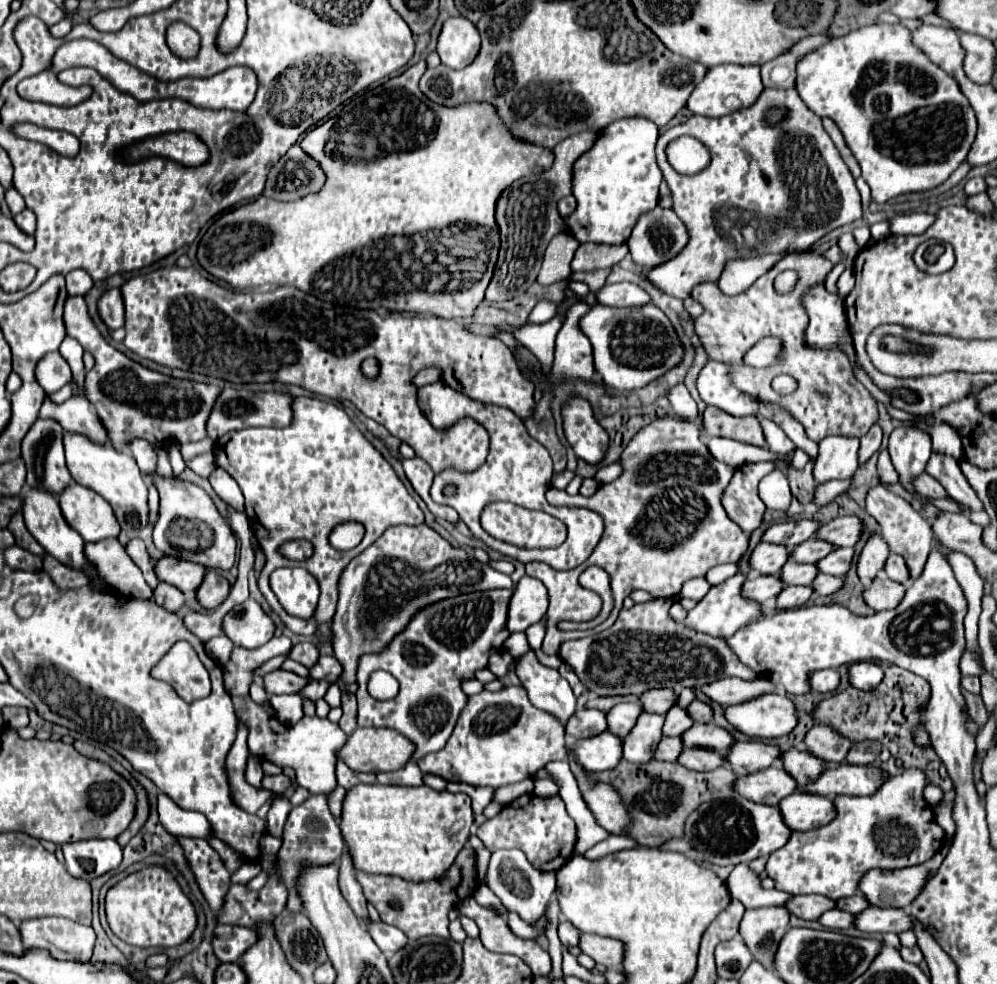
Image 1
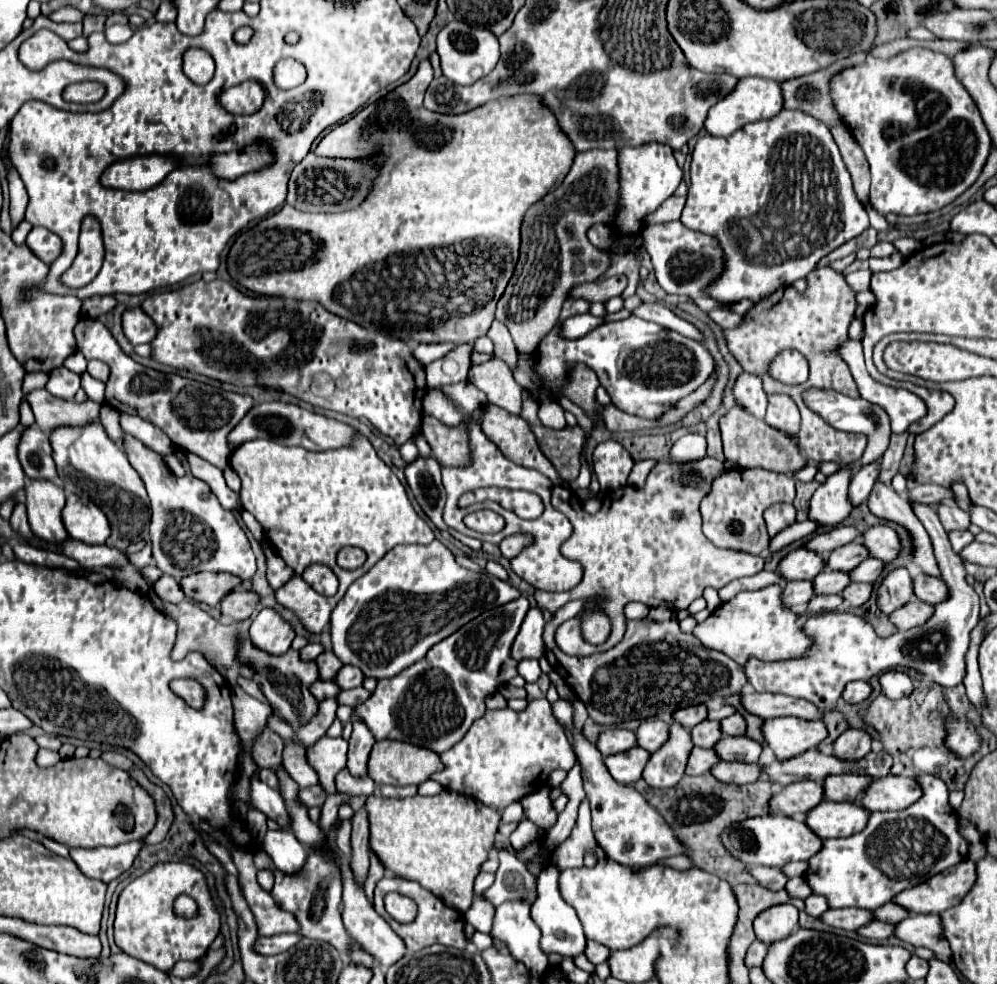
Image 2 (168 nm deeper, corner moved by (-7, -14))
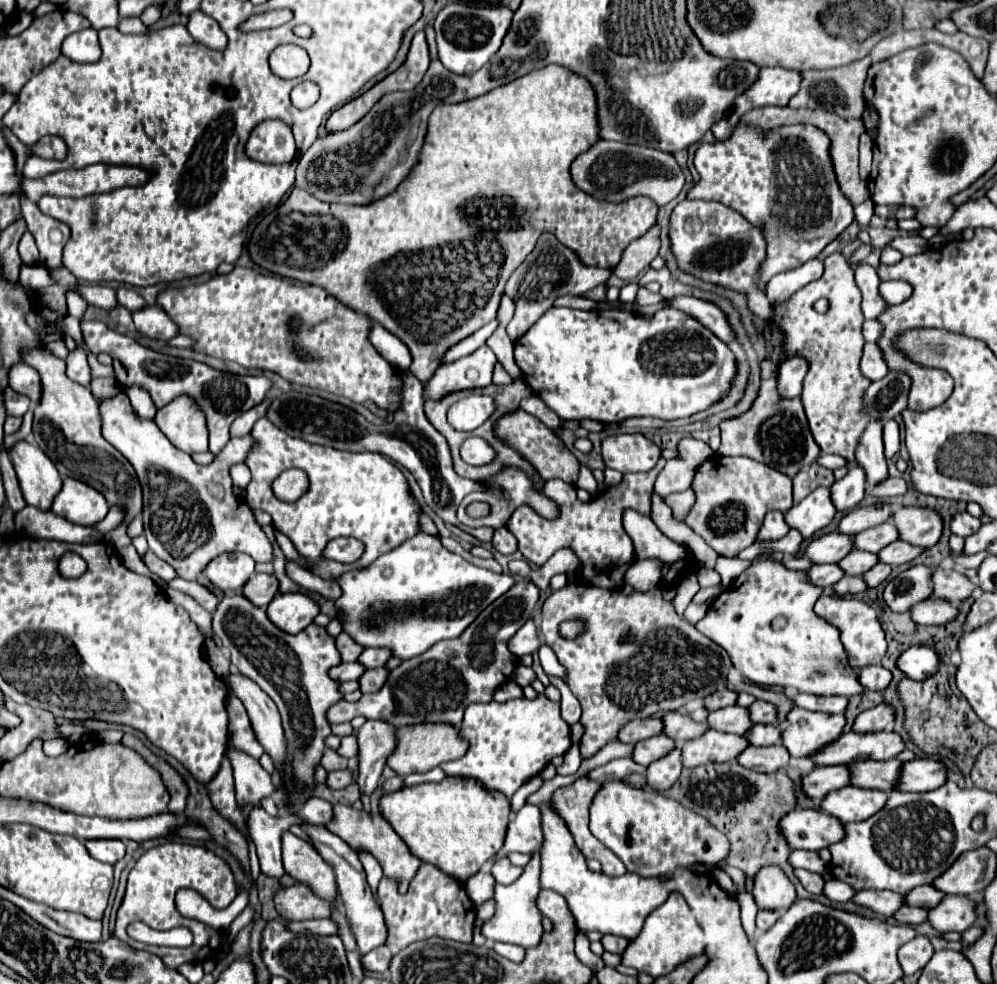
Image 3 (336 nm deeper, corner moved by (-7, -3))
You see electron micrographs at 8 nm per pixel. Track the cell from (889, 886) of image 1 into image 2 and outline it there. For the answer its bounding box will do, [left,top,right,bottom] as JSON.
[893,859,977,915]

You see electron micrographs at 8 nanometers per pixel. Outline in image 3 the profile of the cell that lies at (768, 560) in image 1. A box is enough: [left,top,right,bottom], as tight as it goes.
[805,532,853,564]

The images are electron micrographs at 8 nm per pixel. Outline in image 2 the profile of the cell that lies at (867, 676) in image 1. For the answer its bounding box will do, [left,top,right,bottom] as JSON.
[881,671,915,699]

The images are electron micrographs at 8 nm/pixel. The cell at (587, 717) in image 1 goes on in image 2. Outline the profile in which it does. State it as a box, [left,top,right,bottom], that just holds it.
[597,729,637,755]

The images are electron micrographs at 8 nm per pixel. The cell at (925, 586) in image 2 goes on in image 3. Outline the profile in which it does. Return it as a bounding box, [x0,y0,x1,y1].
[931,568,975,602]

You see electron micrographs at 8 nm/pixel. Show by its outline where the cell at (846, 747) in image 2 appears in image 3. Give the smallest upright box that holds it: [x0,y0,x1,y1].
[853,704,893,734]

